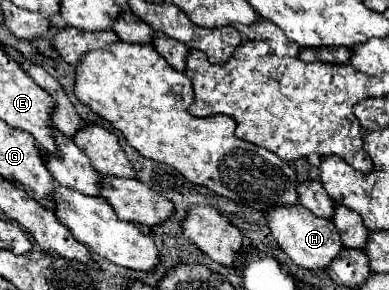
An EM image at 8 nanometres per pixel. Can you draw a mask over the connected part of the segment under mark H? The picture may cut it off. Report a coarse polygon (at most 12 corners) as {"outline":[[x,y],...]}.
{"outline":[[301,204],[273,206],[267,226],[301,268],[343,248],[335,224]]}

